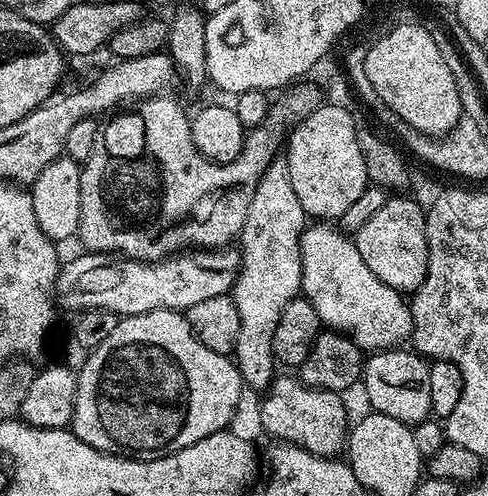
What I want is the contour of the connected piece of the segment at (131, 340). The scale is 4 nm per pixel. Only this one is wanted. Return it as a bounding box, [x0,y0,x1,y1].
[70,309,245,459]

